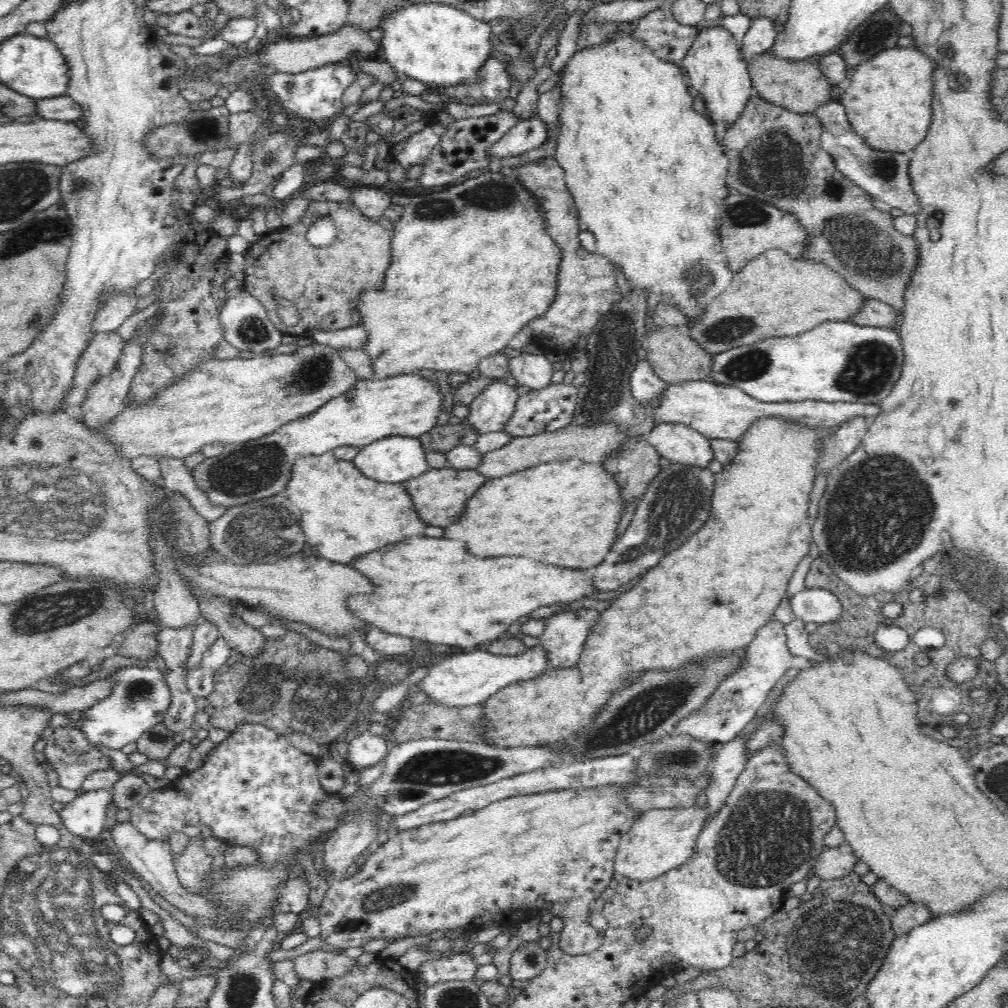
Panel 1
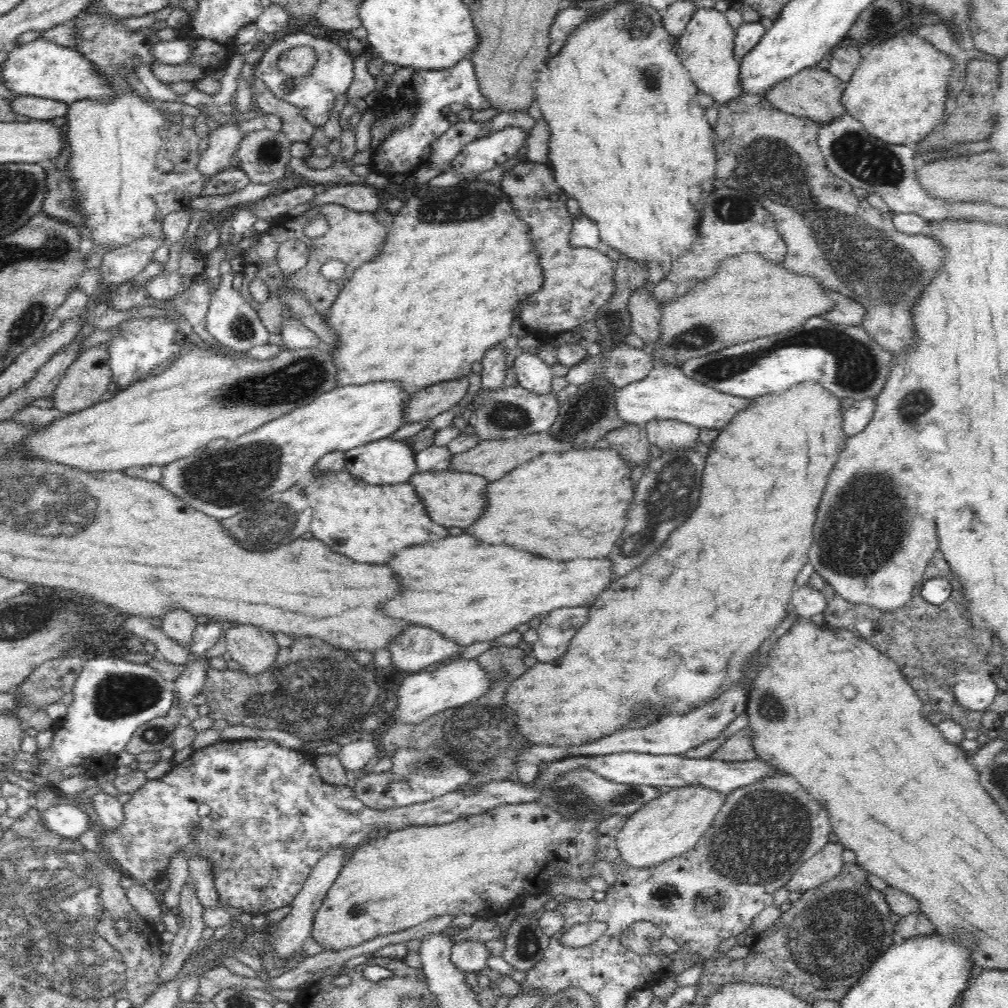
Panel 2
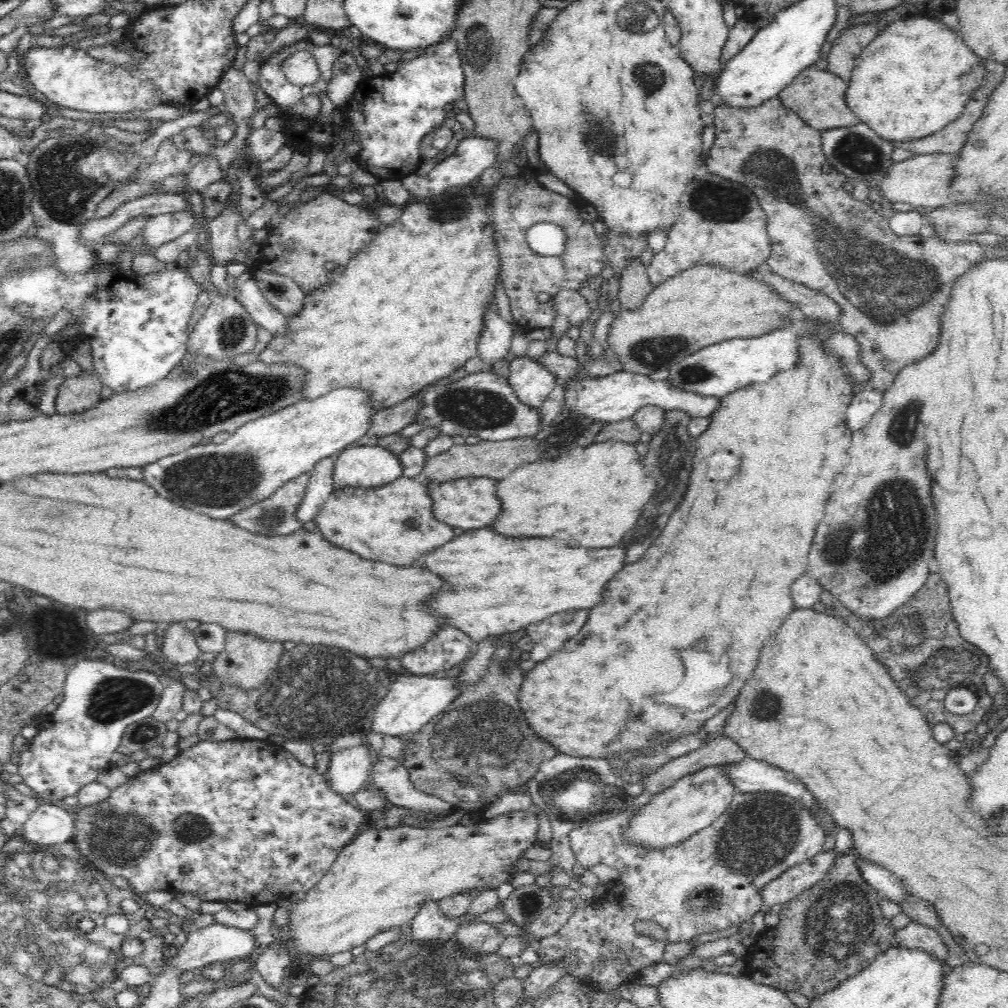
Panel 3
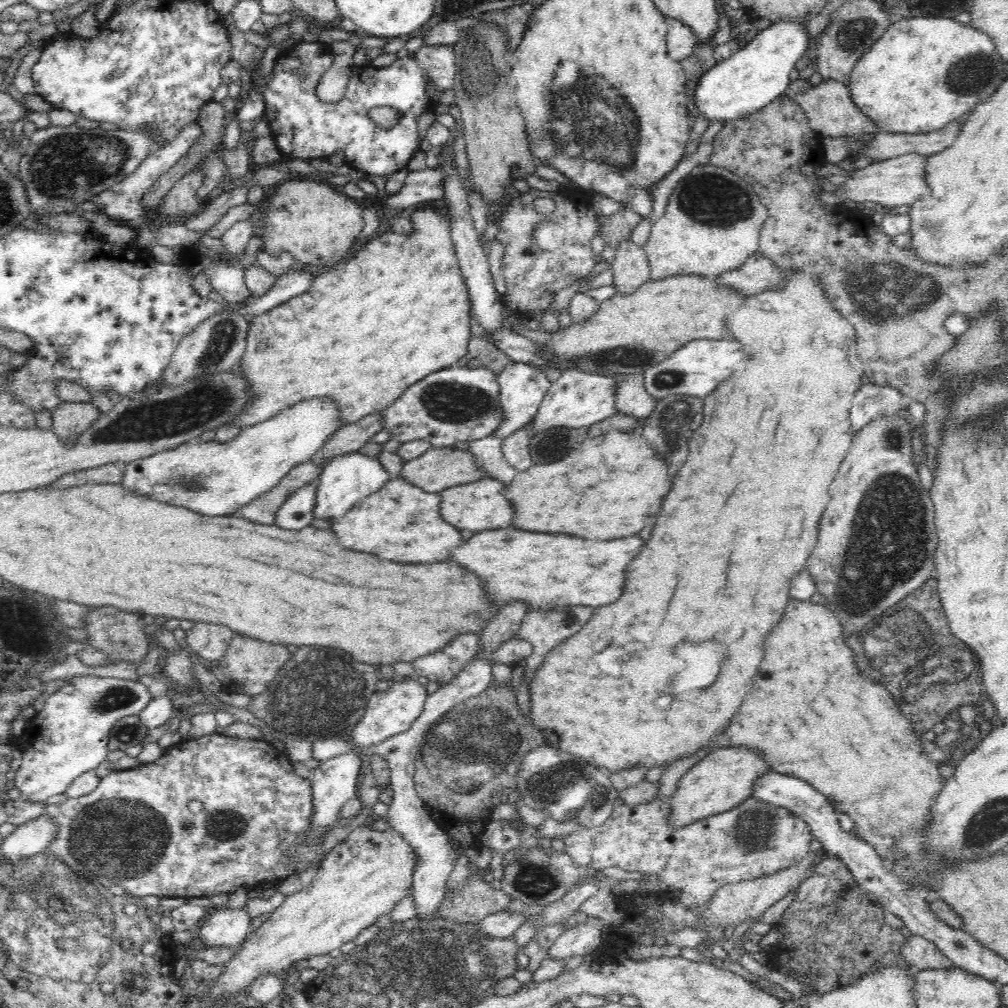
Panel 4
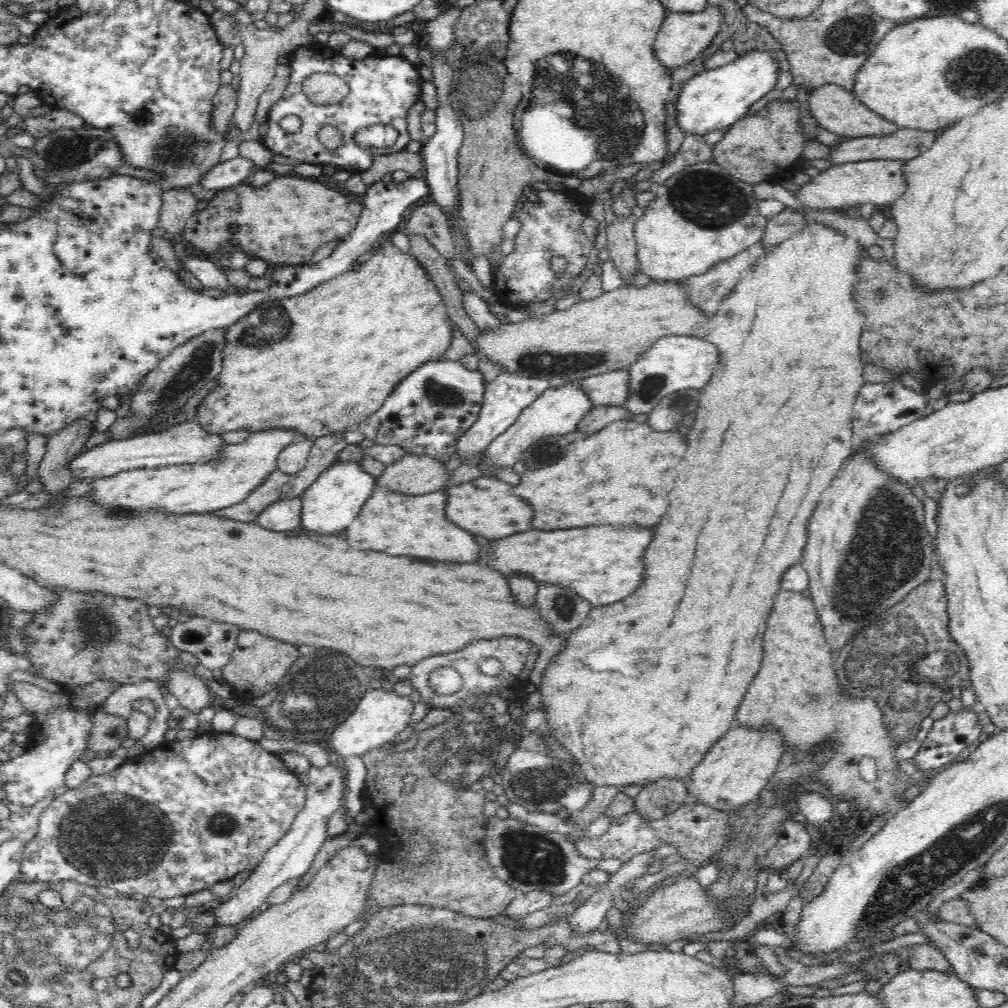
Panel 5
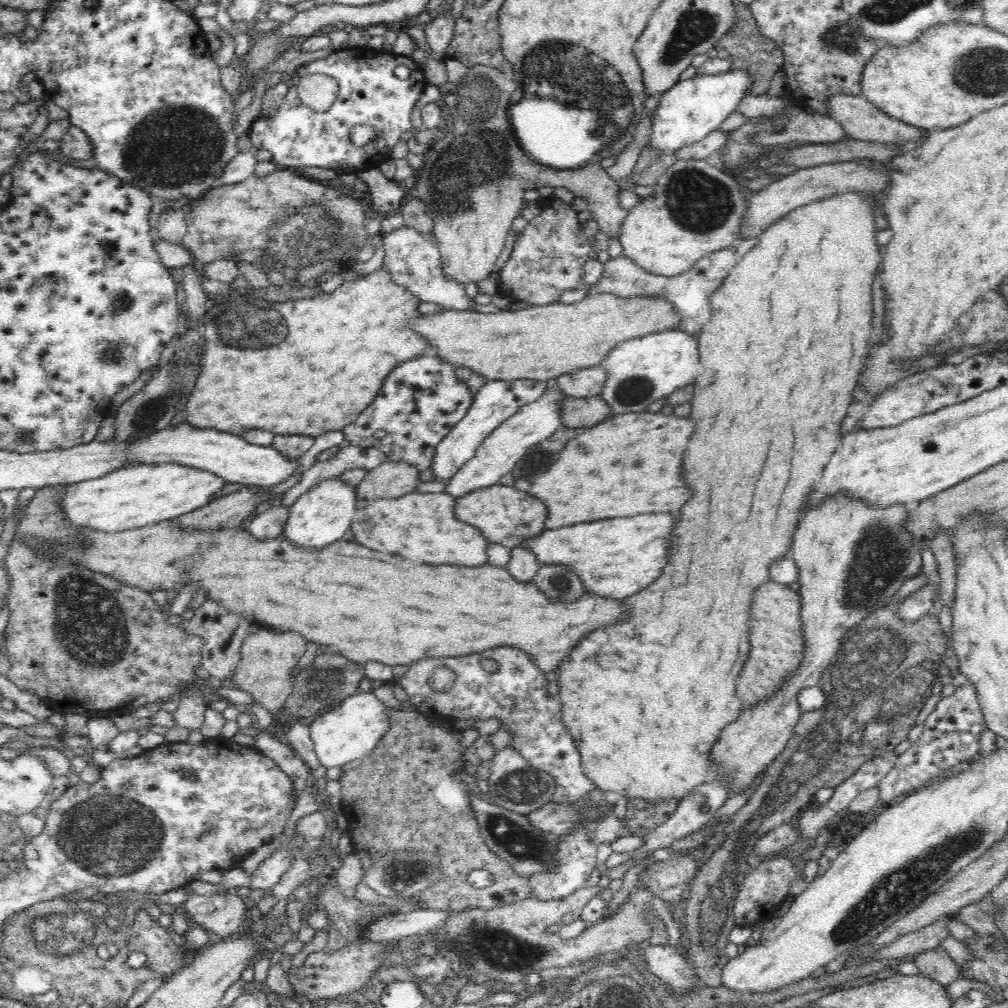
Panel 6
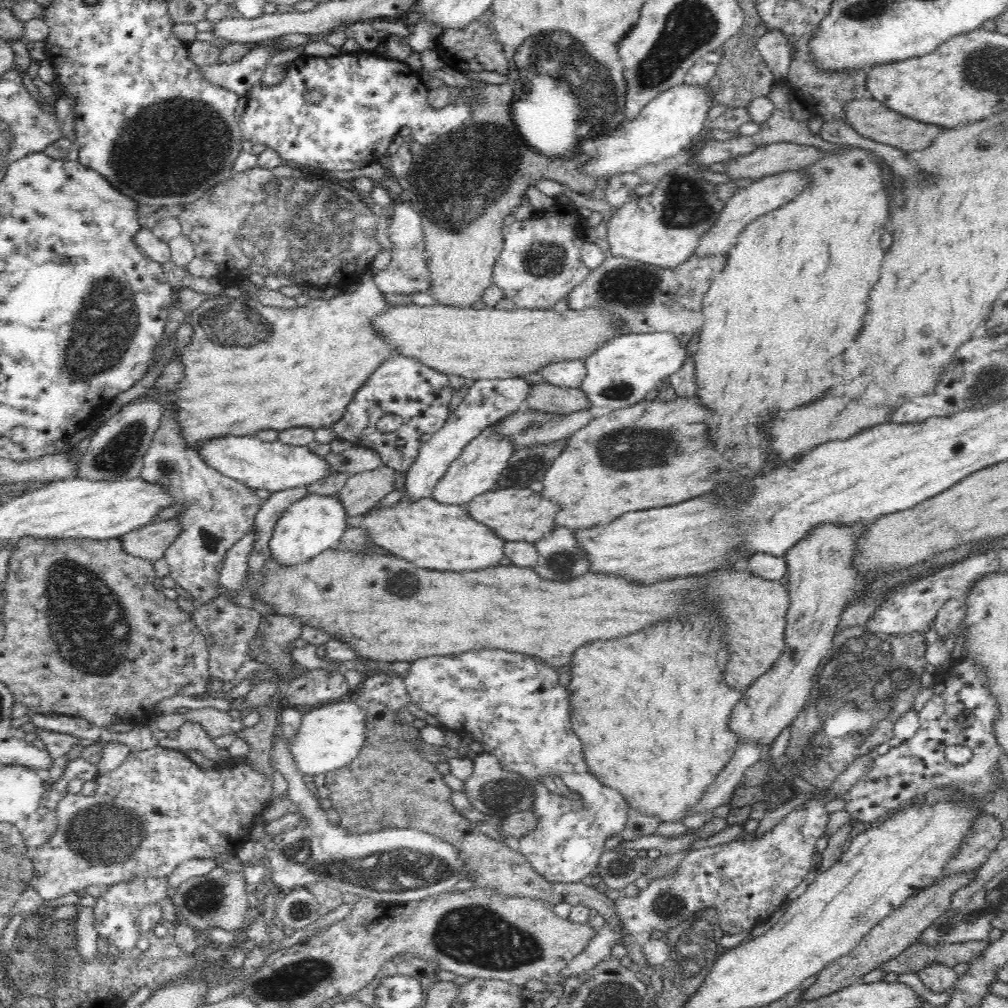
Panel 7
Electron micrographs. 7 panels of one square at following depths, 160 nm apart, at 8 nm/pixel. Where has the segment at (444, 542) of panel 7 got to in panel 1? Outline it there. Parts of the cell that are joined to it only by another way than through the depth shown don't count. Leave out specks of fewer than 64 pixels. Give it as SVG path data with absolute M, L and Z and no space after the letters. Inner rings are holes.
M333 451L320 456L300 456L283 494L301 512L300 526L311 551L332 562L350 564L358 556L376 552L388 544L426 536L427 526L420 520L403 483L378 482L364 476L353 461L340 460Z

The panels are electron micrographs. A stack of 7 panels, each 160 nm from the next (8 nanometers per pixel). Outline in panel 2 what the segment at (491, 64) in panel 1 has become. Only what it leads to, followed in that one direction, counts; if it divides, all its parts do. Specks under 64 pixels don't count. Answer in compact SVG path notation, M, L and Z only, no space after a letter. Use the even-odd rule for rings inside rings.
M470 57L462 58L459 63L447 69L433 71L415 70L407 84L413 91L416 100L408 105L415 108L413 119L407 126L396 127L379 145L377 153L371 156L369 166L374 173L392 179L395 174L413 175L422 164L427 162L424 148L446 132L453 122L453 118L442 115L444 106L451 106L458 102L476 110L490 108L490 101L480 93L478 79Z

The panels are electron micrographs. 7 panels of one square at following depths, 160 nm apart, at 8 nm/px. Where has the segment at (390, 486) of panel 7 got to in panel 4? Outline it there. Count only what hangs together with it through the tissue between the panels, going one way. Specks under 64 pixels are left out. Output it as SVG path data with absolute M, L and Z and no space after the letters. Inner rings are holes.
M454 447L428 449L421 455L412 460L406 461L402 465L399 477L407 480L410 484L425 490L426 492L440 493L446 488L454 485L466 484L470 481L480 480L489 477L483 471L477 468L476 461L470 451L458 450Z

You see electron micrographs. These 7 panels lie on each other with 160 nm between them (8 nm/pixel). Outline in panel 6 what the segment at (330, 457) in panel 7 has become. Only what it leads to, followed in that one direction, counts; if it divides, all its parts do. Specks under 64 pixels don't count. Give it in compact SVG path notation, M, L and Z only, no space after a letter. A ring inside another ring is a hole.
M349 445L340 449L327 461L316 461L308 470L302 473L302 477L294 486L281 495L278 505L290 506L298 497L312 488L316 488L322 480L330 480L344 474L352 468L365 468L372 470L388 460L387 456L376 447Z

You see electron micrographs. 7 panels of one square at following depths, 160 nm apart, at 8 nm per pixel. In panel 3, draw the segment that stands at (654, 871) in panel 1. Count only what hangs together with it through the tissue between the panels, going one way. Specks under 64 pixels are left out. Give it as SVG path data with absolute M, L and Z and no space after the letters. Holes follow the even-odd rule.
M726 765L701 768L698 772L680 778L663 792L653 795L650 803L638 809L639 814L631 821L625 835L627 844L662 850L688 840L713 824L716 818L727 812L737 792L731 778L722 768L726 768Z

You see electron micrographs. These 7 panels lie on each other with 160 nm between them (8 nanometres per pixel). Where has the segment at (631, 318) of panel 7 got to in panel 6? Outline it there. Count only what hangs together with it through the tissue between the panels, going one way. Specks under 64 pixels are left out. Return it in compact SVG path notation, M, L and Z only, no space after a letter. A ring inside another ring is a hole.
M754 236L728 248L711 252L698 259L686 272L671 277L648 272L634 263L630 257L610 258L604 263L600 280L589 286L588 295L610 293L622 298L644 296L665 298L666 301L674 305L676 313L680 316L680 324L676 330L692 335L702 331L702 328L710 321L712 317L711 296L717 288L722 286L730 268L734 268L734 265L748 250L752 249L752 246L756 246L758 241L759 236Z

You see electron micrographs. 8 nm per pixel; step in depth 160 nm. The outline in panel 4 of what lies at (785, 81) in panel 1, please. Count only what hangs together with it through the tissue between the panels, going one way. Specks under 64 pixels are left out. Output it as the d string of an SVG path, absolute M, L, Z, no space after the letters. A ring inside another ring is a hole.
M798 78L789 83L786 94L800 105L811 128L821 133L822 136L848 137L858 134L874 136L880 131L876 123L872 122L868 115L856 106L852 100L849 85L845 83L828 78L813 86L807 79Z

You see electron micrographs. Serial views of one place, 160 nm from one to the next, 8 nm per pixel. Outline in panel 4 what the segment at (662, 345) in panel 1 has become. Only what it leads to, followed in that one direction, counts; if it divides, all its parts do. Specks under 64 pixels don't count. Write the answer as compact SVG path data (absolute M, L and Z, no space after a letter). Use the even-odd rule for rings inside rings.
M631 239L617 244L610 267L613 269L613 284L620 294L632 294L651 279L646 251Z

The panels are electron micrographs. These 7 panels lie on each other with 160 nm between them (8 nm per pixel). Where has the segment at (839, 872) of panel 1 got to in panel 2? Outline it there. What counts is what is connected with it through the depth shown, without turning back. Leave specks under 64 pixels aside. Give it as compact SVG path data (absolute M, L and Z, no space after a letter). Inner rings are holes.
M839 842L829 843L821 852L806 860L806 863L802 863L802 866L796 869L785 884L786 890L802 892L834 878L844 864L844 858L842 858L844 849Z

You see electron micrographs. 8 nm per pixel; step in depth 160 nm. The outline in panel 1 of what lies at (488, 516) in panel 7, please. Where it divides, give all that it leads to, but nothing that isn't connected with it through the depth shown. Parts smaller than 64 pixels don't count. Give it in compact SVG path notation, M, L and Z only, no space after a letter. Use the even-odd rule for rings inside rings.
M446 466L444 468L429 468L420 476L405 480L403 485L406 487L406 491L410 493L414 508L420 518L430 526L446 528L462 516L466 502L470 500L472 494L482 488L487 480L487 477L476 472L475 469L458 470Z

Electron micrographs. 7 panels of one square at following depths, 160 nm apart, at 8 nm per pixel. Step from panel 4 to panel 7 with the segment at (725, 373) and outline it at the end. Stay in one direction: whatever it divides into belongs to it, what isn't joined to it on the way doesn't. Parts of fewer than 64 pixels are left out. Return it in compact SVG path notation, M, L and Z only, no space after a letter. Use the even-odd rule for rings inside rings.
M670 332L622 334L595 351L583 361L586 376L579 387L586 393L591 406L606 406L610 410L640 403L648 392L657 390L662 378L678 373L682 364L686 364L686 358L693 355L691 347L683 346Z

